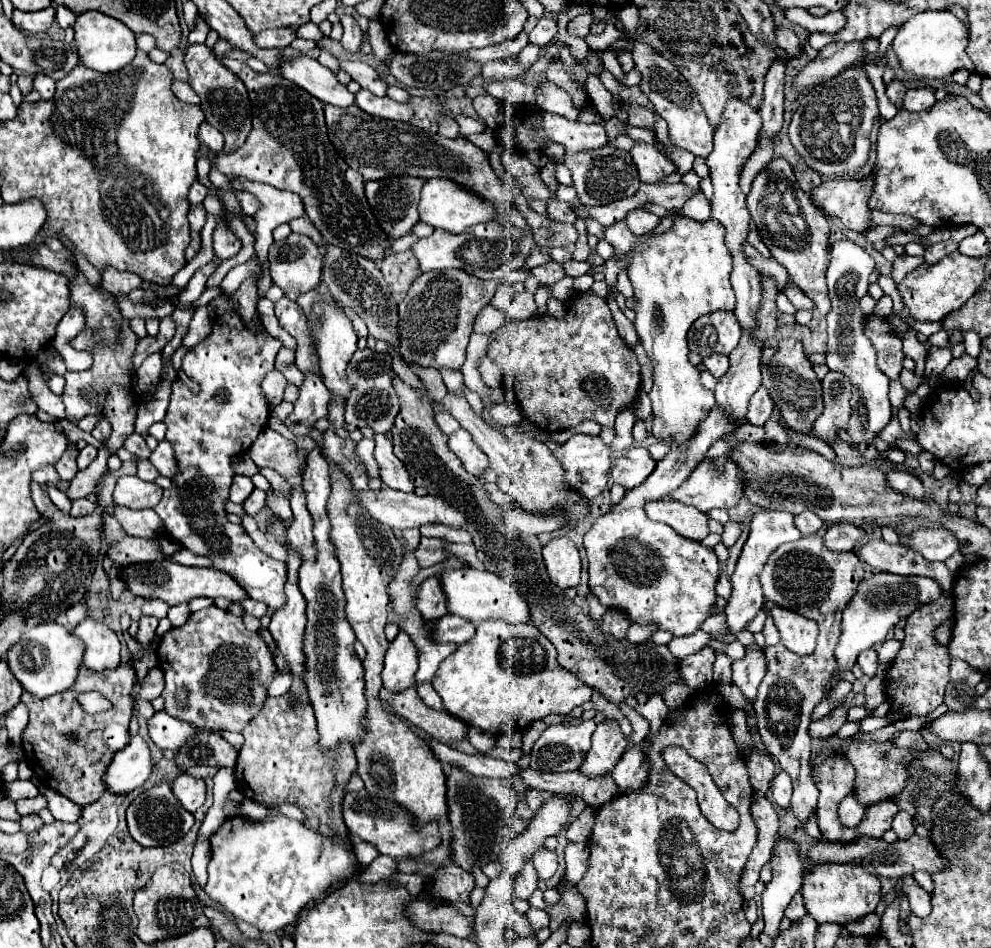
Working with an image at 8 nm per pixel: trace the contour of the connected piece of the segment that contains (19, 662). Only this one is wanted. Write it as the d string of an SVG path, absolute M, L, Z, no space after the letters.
M34 625L24 631L14 647L10 647L6 661L22 687L30 695L44 699L54 693L62 693L74 685L74 679L82 665L82 641L78 641L78 637L74 637L74 633L68 631L64 625Z

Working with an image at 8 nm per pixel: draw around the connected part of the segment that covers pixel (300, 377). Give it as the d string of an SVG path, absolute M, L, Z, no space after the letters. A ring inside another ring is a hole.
M296 365L286 367L282 373L284 373L284 377L288 379L288 383L290 383L290 385L300 387L300 385L302 385L302 381L304 381L304 373L302 373L302 371L298 371L298 369L296 369Z

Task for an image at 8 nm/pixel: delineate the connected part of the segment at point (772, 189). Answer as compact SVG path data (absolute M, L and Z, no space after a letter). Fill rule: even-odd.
M772 159L752 181L752 189L748 193L748 209L752 221L758 227L758 233L772 257L784 265L792 277L792 283L798 285L814 303L820 315L830 311L830 297L826 289L826 265L828 265L828 219L822 209L810 201L810 195L800 187L792 165L786 159ZM780 187L788 187L784 195L780 195ZM774 203L784 203L788 207L786 213L776 213Z

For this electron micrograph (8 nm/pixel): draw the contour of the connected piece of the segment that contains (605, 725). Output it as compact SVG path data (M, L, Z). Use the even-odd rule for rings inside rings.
M610 719L602 721L592 735L592 749L588 751L580 771L588 777L610 773L610 769L614 769L614 765L620 761L626 747L628 741L620 731L620 725Z

